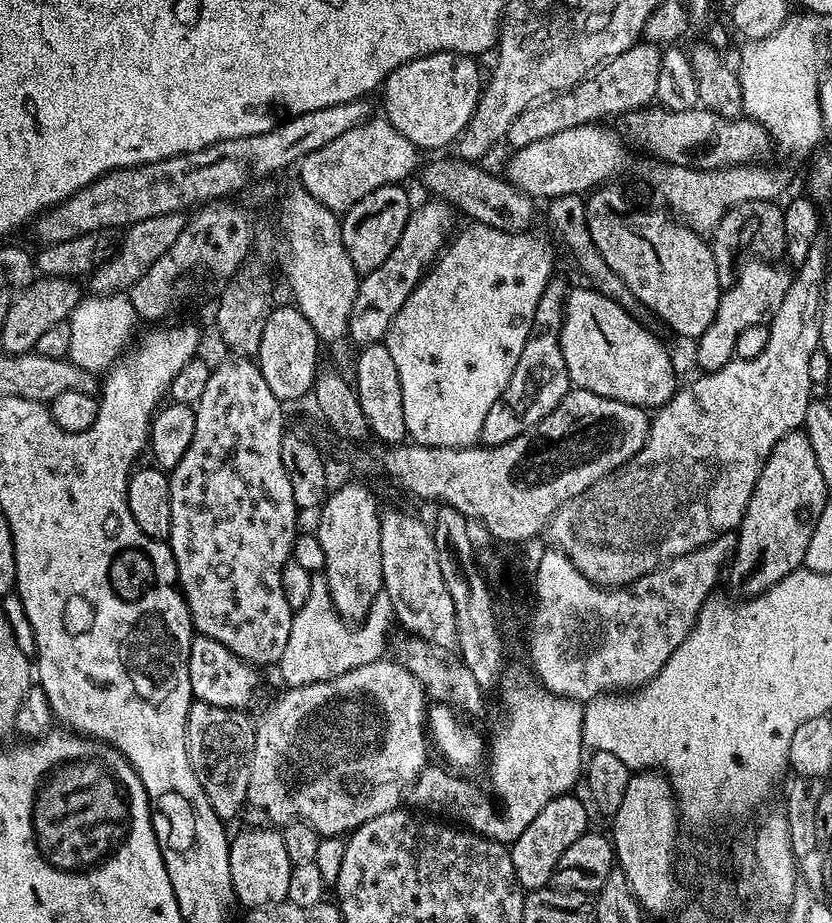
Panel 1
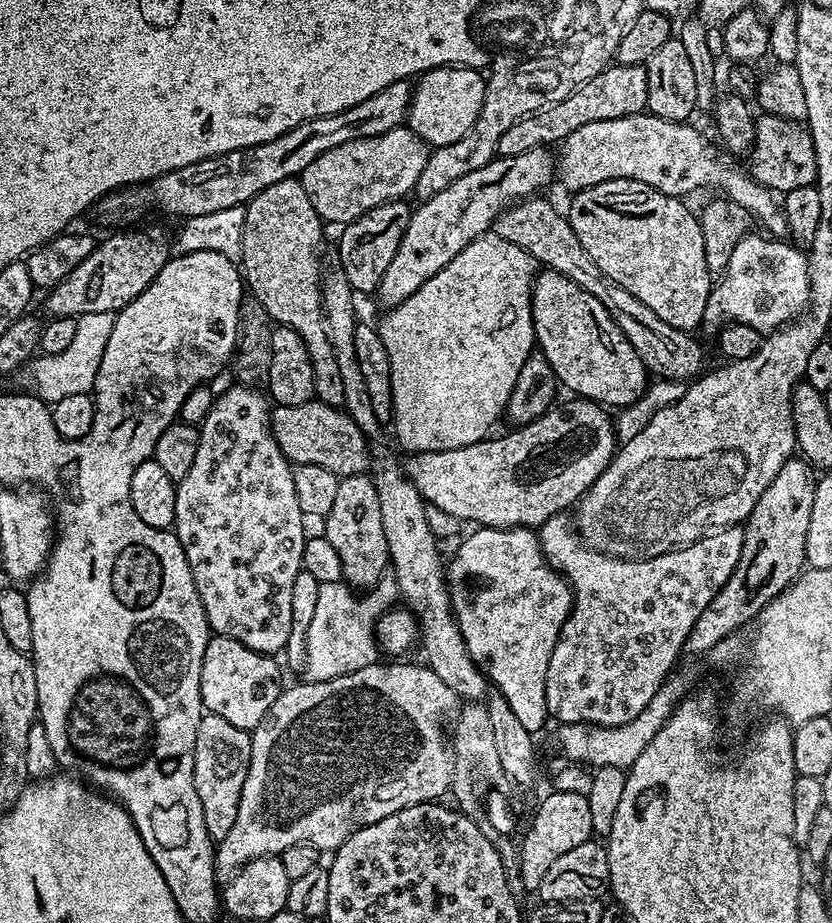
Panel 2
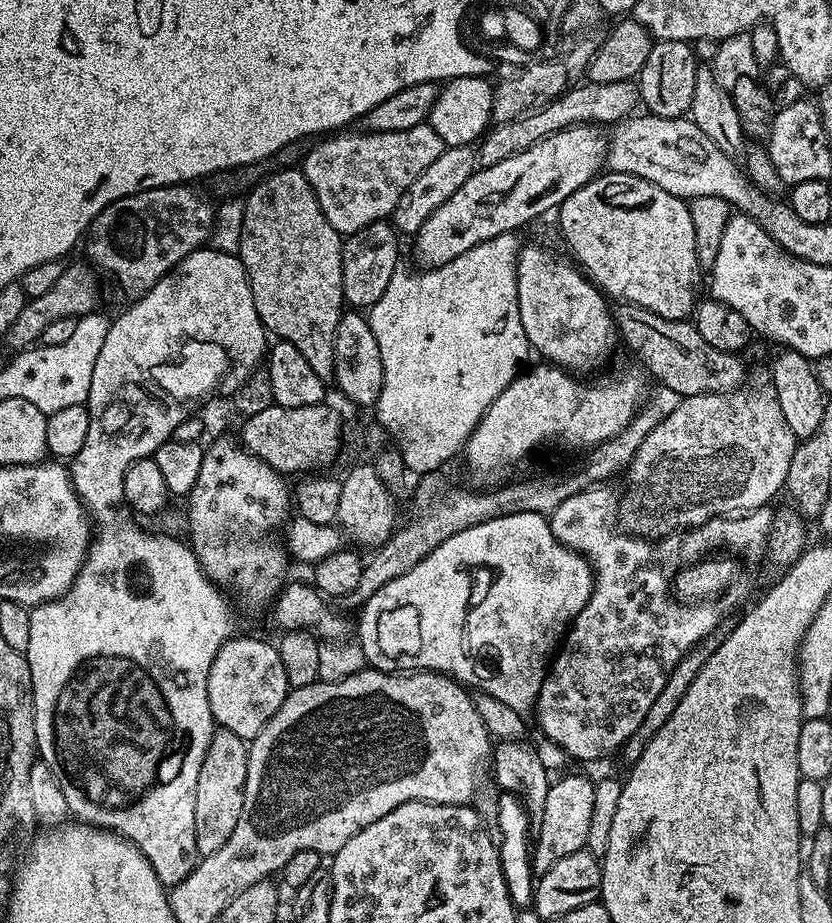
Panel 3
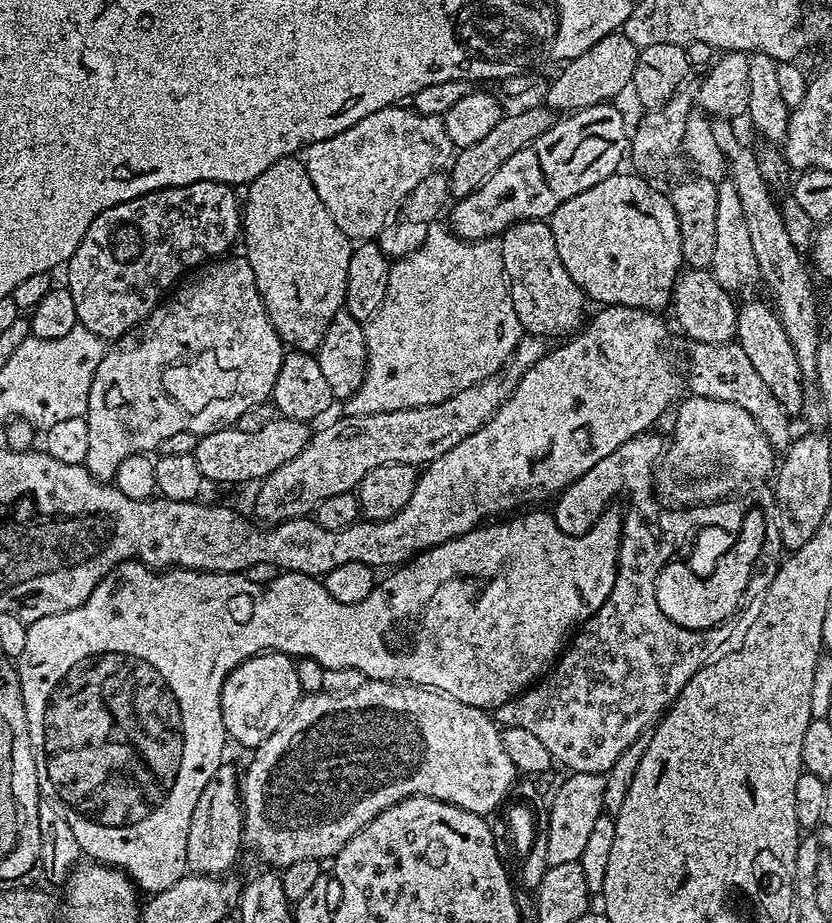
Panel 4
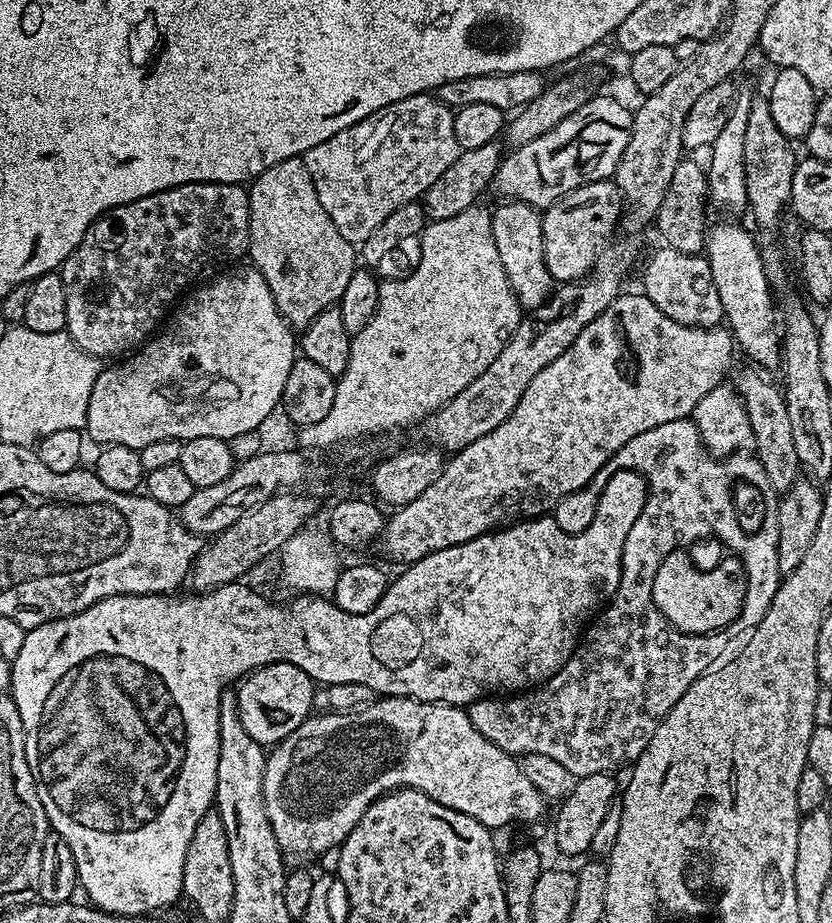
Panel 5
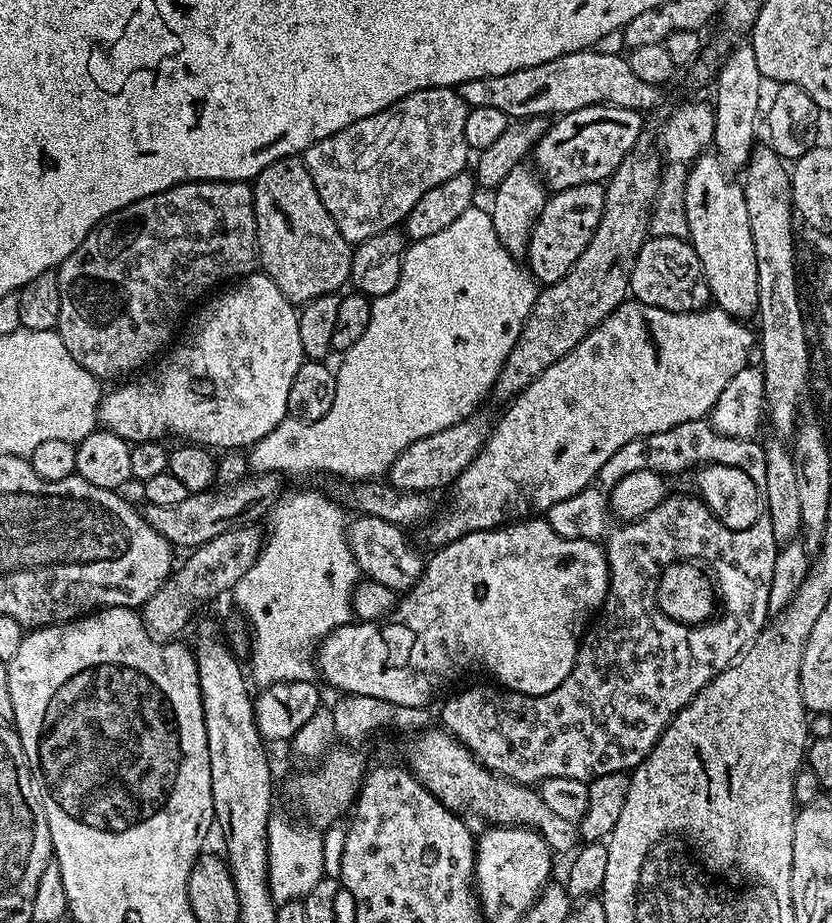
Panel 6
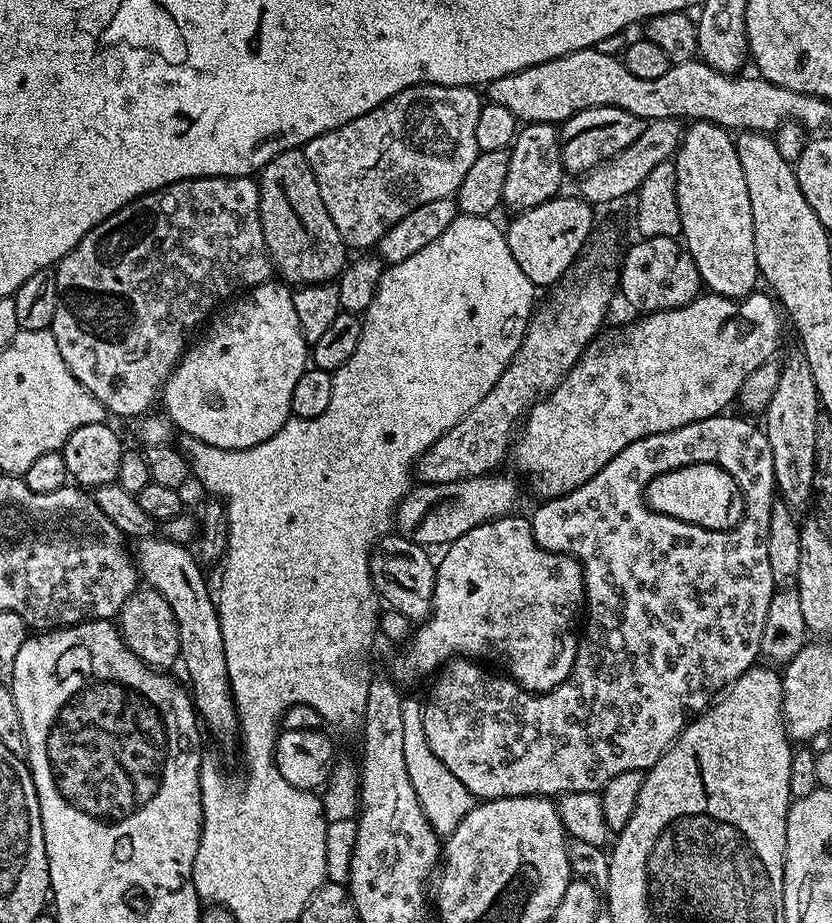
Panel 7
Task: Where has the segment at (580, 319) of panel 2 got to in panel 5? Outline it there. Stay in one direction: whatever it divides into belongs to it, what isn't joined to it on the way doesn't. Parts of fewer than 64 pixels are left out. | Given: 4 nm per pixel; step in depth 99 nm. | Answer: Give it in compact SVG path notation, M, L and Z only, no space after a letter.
M505 199L497 208L491 209L492 233L494 246L498 249L498 259L502 262L502 270L506 270L506 278L510 282L510 290L516 295L521 309L540 308L553 295L554 281L550 270L544 265L542 254L542 222L541 209L531 208L521 200Z

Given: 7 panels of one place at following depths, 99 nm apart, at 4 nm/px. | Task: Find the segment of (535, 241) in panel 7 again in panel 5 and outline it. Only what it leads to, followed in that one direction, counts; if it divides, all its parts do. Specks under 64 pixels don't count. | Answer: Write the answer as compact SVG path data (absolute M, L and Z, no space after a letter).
M611 179L584 184L560 197L542 212L542 254L553 281L575 282L585 279L602 249L613 239L612 231L622 220L622 193Z

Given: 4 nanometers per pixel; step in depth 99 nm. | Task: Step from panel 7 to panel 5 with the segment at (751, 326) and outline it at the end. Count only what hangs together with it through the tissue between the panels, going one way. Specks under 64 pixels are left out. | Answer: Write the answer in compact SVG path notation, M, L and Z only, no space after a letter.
M646 295L617 296L614 302L610 302L610 306L606 306L606 310L602 310L602 314L598 314L598 318L594 318L594 322L590 322L590 326L586 326L586 330L582 330L582 334L578 334L578 338L574 338L566 354L558 354L558 358L554 358L554 362L550 362L550 366L546 366L546 370L541 370L535 376L534 382L526 386L526 394L518 398L518 406L514 406L510 418L506 418L502 426L494 426L490 434L478 438L478 442L470 442L470 446L466 446L461 452L451 453L450 459L438 474L438 478L434 478L434 482L430 482L430 486L426 486L426 490L422 490L422 494L414 498L414 502L395 509L391 513L392 516L384 525L384 531L378 537L378 545L380 544L381 550L390 559L397 560L400 566L407 566L426 558L426 554L434 554L450 546L465 544L490 531L499 530L525 518L535 518L551 513L558 501L566 498L566 494L574 494L574 490L589 487L599 477L604 463L618 450L622 450L622 446L626 446L630 438L638 438L638 434L646 430L654 430L654 426L662 426L662 422L689 419L692 411L698 406L698 402L702 402L702 398L706 398L710 390L725 383L724 374L732 364L732 352L734 353L734 341L727 327L691 328L674 322L674 318L666 318L666 314L662 314L662 310L658 310L658 306L654 306L654 302L650 302L650 298Z

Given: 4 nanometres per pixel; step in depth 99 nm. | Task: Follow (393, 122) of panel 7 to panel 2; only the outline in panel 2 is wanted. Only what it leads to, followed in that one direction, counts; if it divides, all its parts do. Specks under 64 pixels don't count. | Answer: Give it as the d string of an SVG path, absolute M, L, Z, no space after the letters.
M401 126L374 138L342 142L342 146L326 150L326 154L318 154L298 179L320 219L343 226L382 202L407 197L407 192L409 195L415 189L422 166L426 166L429 151L430 145L423 138Z

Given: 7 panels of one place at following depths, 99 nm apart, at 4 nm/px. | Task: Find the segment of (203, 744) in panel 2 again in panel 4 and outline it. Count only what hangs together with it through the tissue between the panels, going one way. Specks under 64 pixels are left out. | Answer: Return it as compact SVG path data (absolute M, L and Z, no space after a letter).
M221 762L214 770L214 778L206 782L206 790L190 814L190 830L186 834L186 862L197 876L223 877L240 856L244 844L244 810L242 807L242 780L238 768Z

